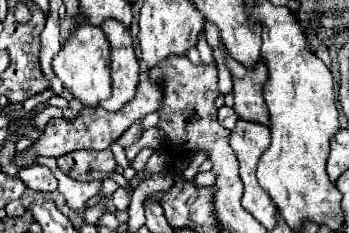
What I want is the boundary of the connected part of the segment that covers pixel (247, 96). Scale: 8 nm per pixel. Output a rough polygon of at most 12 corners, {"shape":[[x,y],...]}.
{"shape":[[231,57],[235,113],[269,127],[263,101],[267,67],[245,69]]}

